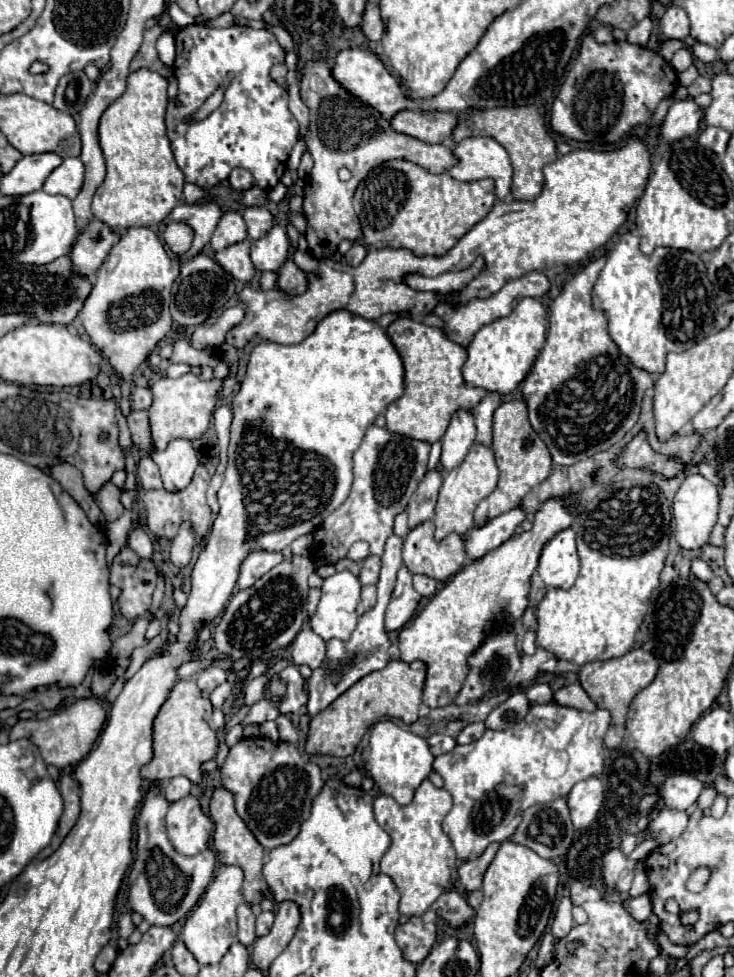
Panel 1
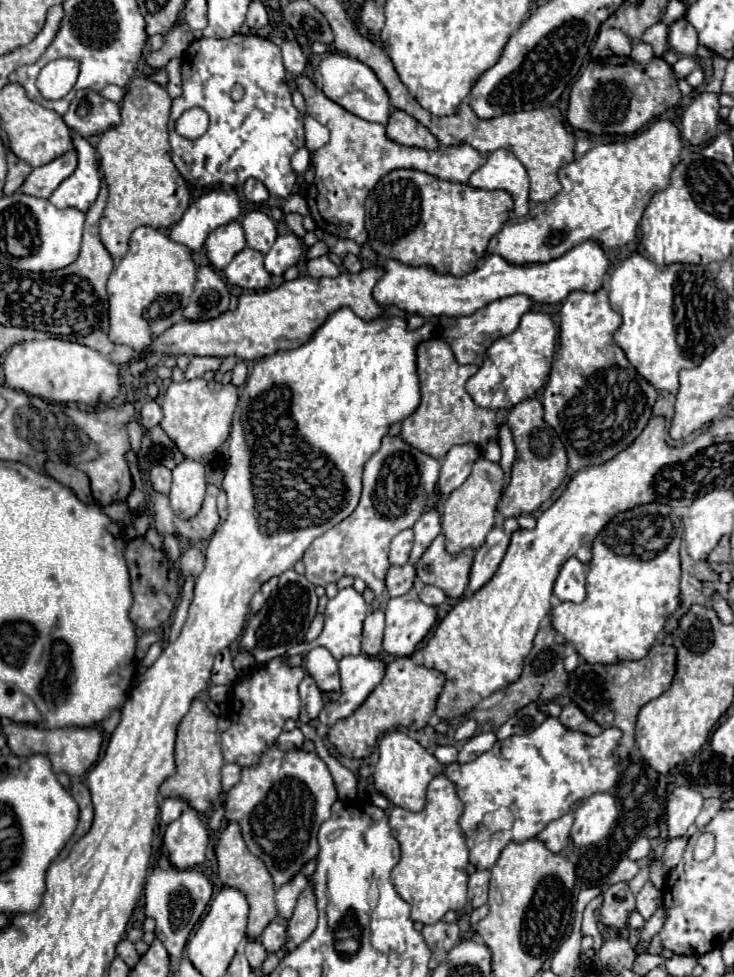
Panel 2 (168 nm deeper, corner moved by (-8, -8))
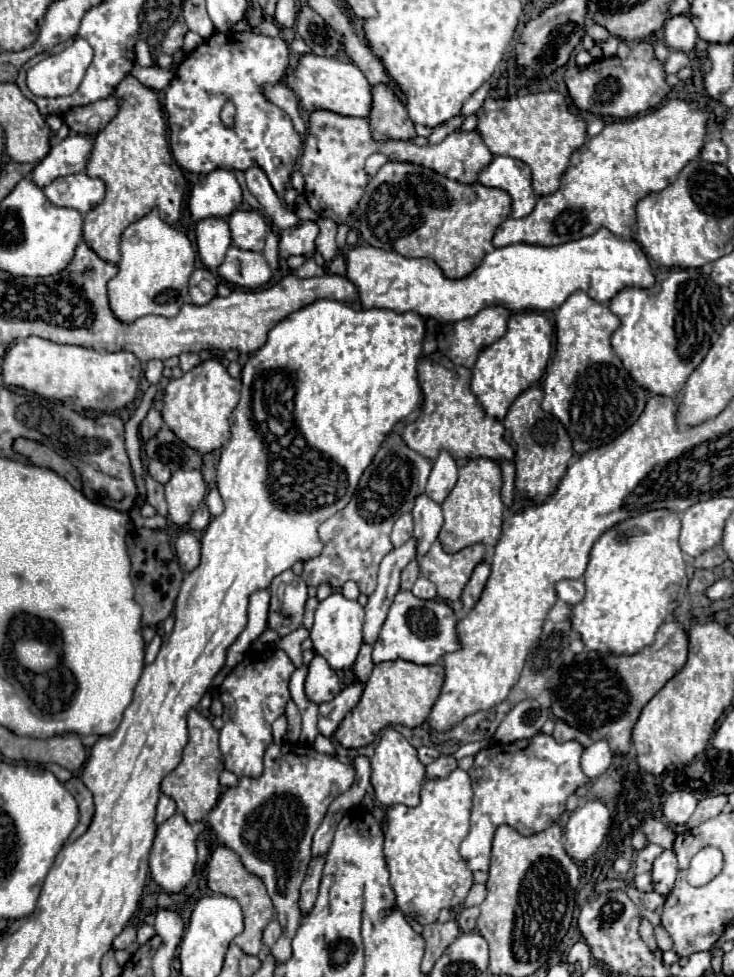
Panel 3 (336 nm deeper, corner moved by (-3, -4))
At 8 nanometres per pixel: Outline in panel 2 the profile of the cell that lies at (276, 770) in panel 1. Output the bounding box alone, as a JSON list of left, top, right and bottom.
[225,746,337,888]

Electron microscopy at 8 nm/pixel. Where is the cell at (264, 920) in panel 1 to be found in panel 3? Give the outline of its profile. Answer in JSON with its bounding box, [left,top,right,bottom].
[262,920,282,948]

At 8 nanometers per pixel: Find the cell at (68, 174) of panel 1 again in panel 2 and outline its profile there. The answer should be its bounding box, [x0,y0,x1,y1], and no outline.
[49,134,101,212]

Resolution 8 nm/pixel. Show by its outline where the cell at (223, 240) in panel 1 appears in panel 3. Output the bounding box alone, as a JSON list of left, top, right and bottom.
[196,218,232,270]

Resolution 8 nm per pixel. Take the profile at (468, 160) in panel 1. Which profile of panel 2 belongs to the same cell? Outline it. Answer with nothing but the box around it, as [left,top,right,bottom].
[469,150,529,216]

